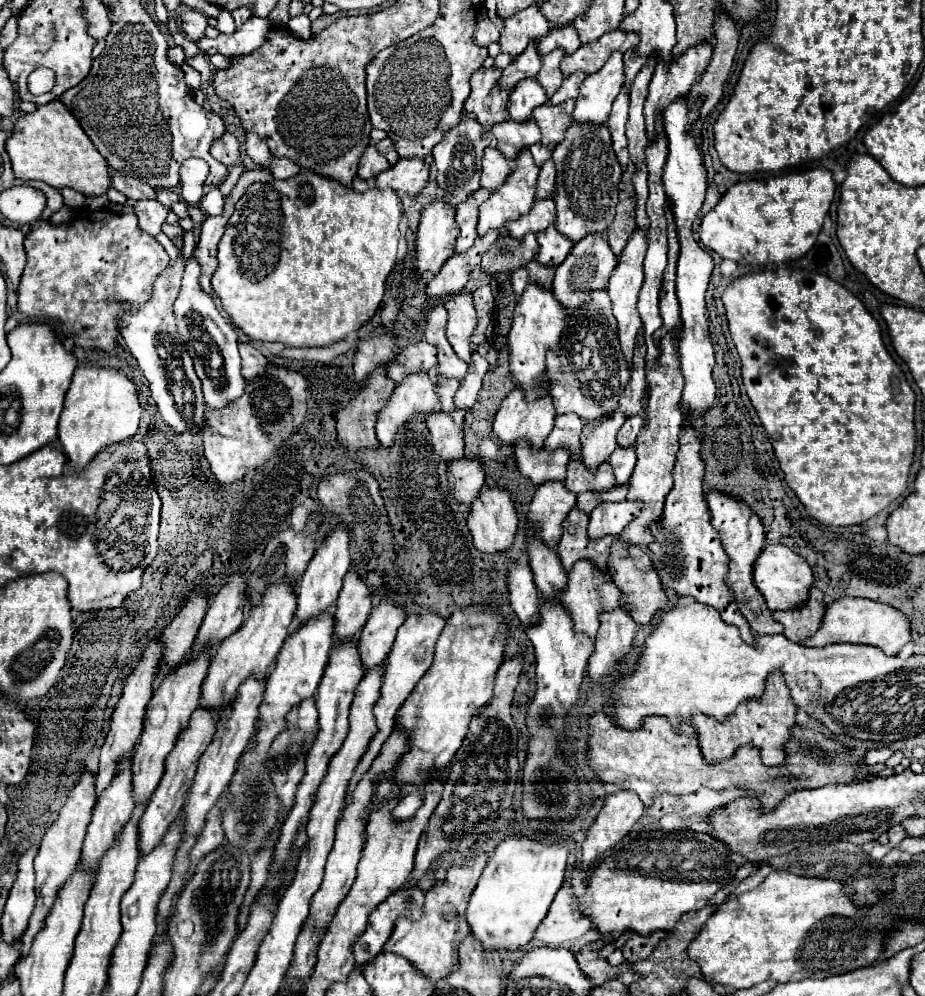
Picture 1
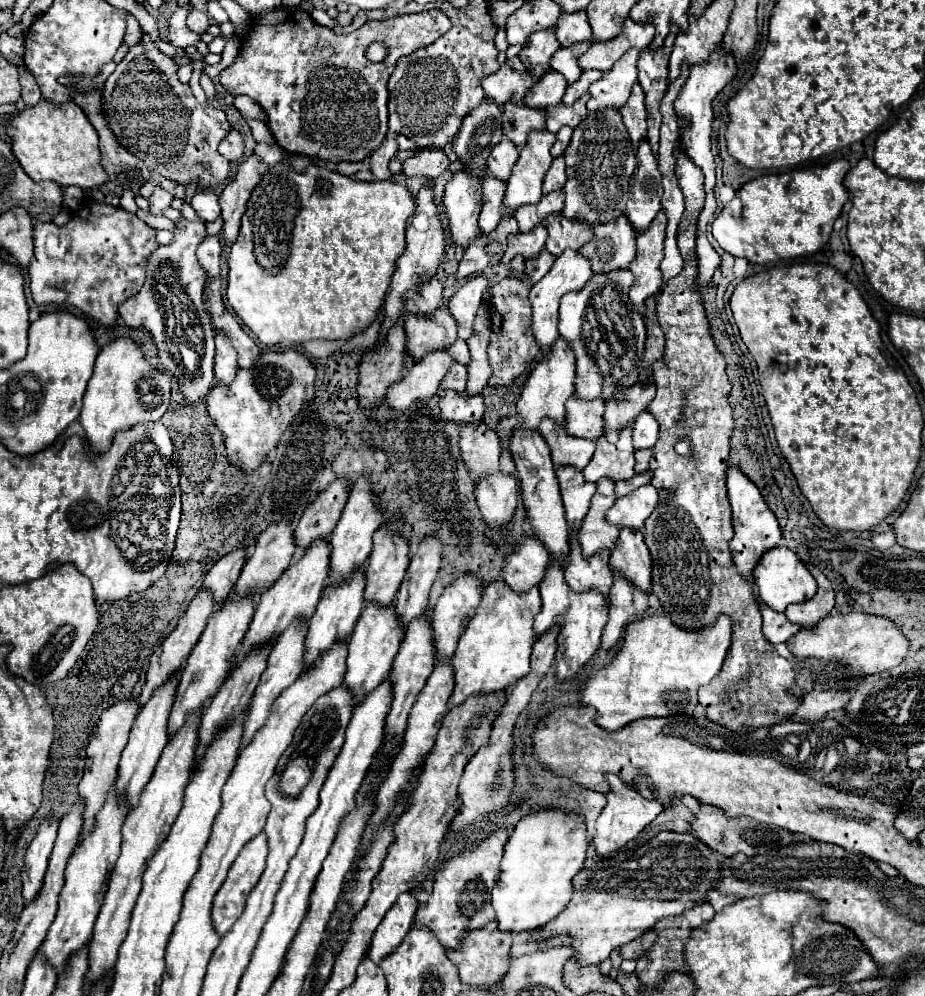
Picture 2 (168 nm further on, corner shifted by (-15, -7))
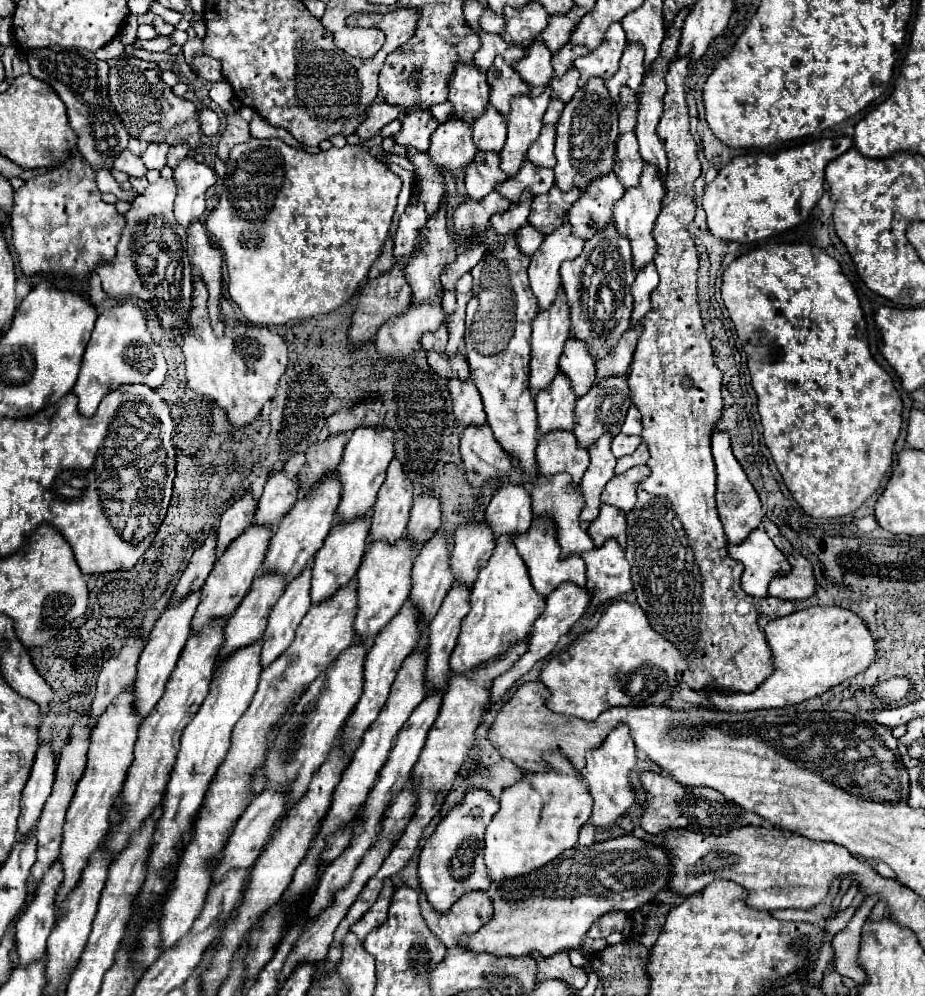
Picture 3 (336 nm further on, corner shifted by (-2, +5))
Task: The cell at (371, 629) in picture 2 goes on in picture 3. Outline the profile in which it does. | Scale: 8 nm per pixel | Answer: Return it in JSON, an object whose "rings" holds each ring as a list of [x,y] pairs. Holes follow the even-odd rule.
{"rings":[[[406,535],[394,543],[394,547],[386,547],[386,543],[374,543],[374,547],[368,547],[362,565],[358,569],[358,613],[354,621],[356,637],[364,641],[368,647],[376,639],[376,635],[382,631],[382,627],[388,625],[388,621],[400,611],[402,603],[410,595],[410,567],[414,563],[414,547],[406,543]]]}

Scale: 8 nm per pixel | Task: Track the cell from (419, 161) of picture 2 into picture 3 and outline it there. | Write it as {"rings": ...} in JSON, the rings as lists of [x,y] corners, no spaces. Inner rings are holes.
{"rings":[[[420,107],[408,111],[402,119],[402,129],[394,135],[394,141],[404,147],[416,147],[418,151],[428,151],[430,135],[436,131],[438,121],[430,111],[422,111]]]}

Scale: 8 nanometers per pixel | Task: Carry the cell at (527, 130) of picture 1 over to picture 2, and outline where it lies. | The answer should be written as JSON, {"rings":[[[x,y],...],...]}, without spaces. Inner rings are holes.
{"rings":[[[511,105],[503,107],[503,135],[511,139],[517,147],[527,143],[529,131],[545,129],[545,111],[543,109],[529,109],[525,105]]]}

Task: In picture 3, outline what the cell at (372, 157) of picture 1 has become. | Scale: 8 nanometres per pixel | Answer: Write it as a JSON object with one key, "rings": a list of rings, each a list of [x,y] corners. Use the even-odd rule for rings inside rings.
{"rings":[[[378,97],[376,103],[370,105],[370,111],[366,111],[366,119],[358,125],[358,131],[356,131],[356,133],[358,133],[362,139],[370,139],[372,135],[380,133],[380,129],[382,129],[386,123],[394,121],[398,115],[400,115],[400,107],[394,107],[394,105],[390,105],[390,103],[386,103],[384,99]]]}

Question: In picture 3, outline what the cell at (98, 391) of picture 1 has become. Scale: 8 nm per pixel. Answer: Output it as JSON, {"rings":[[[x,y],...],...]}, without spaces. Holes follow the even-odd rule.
{"rings":[[[122,301],[98,315],[96,327],[82,359],[78,381],[72,391],[78,395],[80,413],[90,417],[108,391],[114,391],[126,383],[146,383],[148,387],[158,389],[164,383],[164,377],[166,361],[162,355],[162,347],[152,339],[146,317],[136,303]]]}

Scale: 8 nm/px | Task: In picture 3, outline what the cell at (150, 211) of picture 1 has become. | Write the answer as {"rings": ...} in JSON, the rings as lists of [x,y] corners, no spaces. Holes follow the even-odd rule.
{"rings":[[[130,149],[122,151],[122,155],[118,155],[118,159],[114,159],[114,167],[128,175],[134,175],[134,177],[144,177],[144,173],[146,173],[146,165]]]}

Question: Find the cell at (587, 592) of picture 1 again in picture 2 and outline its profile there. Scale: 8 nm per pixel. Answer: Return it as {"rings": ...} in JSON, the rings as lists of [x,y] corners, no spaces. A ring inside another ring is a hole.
{"rings":[[[571,535],[571,553],[565,565],[565,581],[569,583],[569,587],[577,593],[595,589],[607,597],[613,583],[613,573],[609,569],[609,555],[611,553],[603,549],[593,557],[585,559],[581,555],[577,535]]]}

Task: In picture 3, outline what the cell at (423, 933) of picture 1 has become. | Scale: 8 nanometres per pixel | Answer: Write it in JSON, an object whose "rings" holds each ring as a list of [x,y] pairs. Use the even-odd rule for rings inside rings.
{"rings":[[[470,787],[464,799],[454,805],[446,817],[438,823],[436,831],[426,839],[420,861],[418,861],[418,879],[420,887],[426,893],[430,905],[436,911],[448,911],[452,903],[456,903],[468,891],[488,891],[490,877],[486,875],[484,865],[484,831],[492,817],[498,813],[500,803],[480,787]]]}

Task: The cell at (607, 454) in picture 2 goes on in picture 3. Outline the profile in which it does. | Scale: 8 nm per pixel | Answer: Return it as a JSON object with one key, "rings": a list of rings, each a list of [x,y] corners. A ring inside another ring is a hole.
{"rings":[[[610,377],[602,379],[602,383],[594,381],[594,387],[590,387],[588,395],[582,395],[574,403],[574,435],[578,437],[578,443],[582,447],[590,447],[600,435],[610,433],[616,437],[620,433],[620,427],[624,423],[626,411],[632,405],[630,399],[630,387],[628,387],[628,377]]]}

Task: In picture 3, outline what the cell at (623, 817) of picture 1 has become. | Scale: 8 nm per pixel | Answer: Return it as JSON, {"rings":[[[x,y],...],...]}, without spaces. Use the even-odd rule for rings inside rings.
{"rings":[[[624,723],[614,727],[614,731],[606,735],[606,739],[600,743],[598,749],[592,749],[586,753],[586,767],[582,769],[582,777],[590,783],[590,793],[594,797],[594,807],[590,815],[592,825],[604,827],[614,823],[634,803],[634,789],[628,777],[634,763],[636,763],[634,739],[630,735],[630,729]]]}

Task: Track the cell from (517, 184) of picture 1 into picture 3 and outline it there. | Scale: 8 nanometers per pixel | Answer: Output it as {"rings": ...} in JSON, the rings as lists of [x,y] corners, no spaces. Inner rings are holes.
{"rings":[[[550,87],[542,95],[516,95],[510,99],[510,113],[508,113],[508,139],[502,155],[502,171],[506,175],[516,175],[530,143],[538,139],[542,129],[542,115],[550,101]]]}

